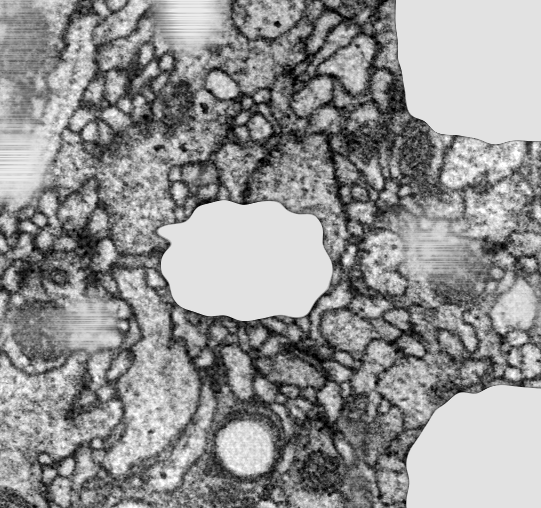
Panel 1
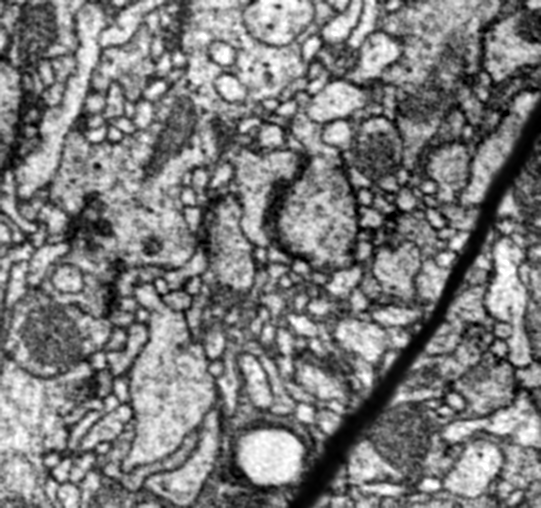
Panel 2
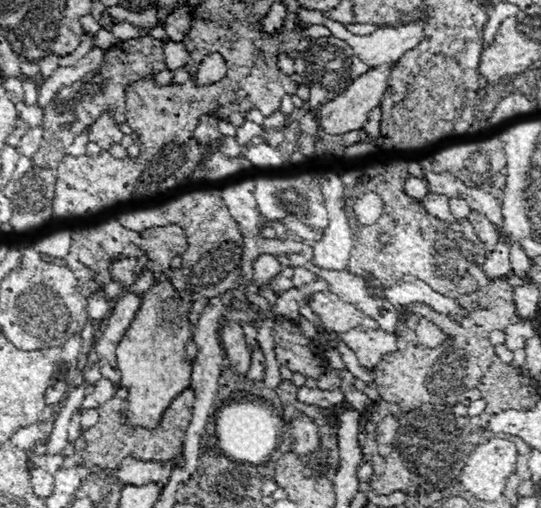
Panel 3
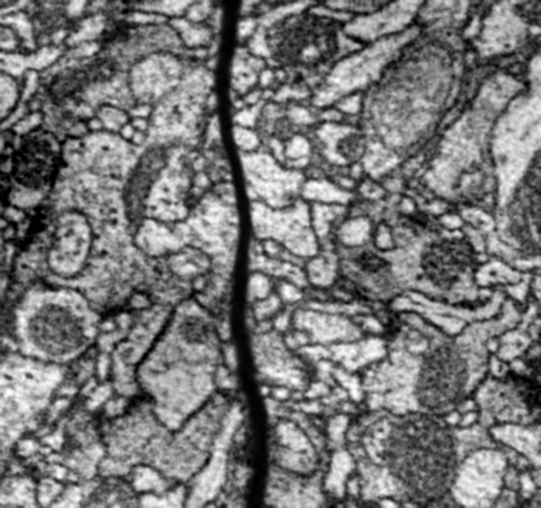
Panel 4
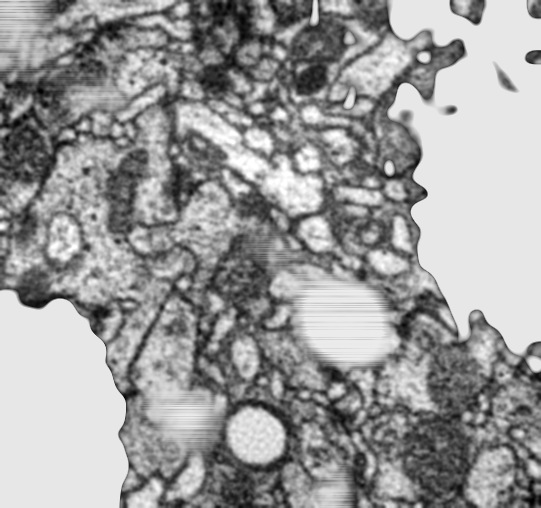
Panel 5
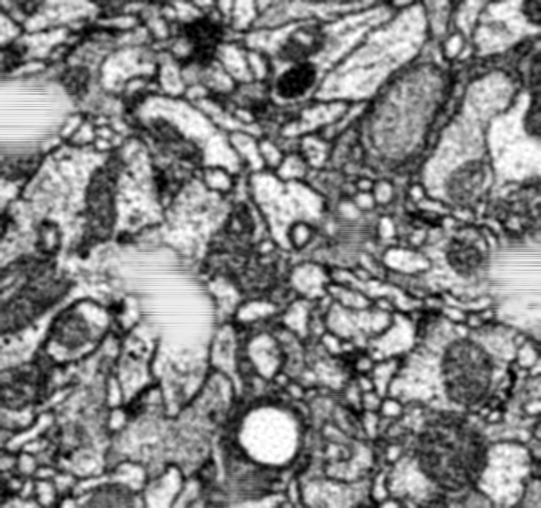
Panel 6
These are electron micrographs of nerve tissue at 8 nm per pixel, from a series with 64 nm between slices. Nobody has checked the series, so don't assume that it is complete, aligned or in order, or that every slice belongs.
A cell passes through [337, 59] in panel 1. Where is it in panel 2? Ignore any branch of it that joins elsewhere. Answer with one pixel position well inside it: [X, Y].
[379, 52]

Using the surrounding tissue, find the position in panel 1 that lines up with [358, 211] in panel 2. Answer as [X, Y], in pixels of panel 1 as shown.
[343, 202]

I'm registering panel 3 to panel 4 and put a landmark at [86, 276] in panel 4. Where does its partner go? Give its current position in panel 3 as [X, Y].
[72, 253]

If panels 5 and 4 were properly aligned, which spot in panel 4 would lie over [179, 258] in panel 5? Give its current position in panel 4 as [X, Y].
[193, 258]

